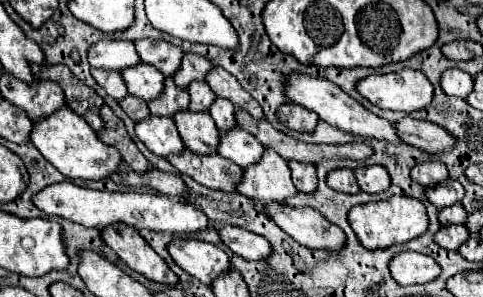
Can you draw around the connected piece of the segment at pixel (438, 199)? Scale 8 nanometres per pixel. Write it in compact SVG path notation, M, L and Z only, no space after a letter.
M449 179L447 183L443 181L443 183L435 185L435 187L427 187L425 191L427 191L429 201L431 201L435 207L439 207L439 209L449 207L449 205L461 201L463 195L465 195L463 185L461 185L459 181L455 181L455 179Z

